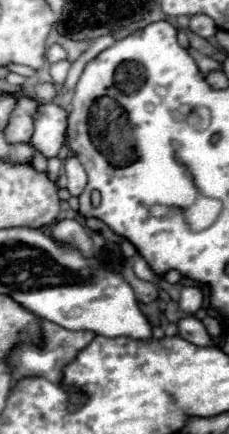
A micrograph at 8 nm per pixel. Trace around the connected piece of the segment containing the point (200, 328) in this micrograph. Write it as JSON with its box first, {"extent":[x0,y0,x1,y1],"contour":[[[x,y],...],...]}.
{"extent":[178,317,212,347],"contour":[[[182,317],[178,321],[178,337],[184,337],[188,343],[206,347],[212,345],[212,339],[206,331],[206,327],[196,317]]]}

